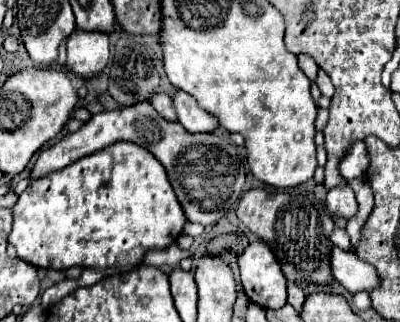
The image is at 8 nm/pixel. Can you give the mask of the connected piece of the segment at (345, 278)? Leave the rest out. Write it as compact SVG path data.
M338 247L332 249L332 269L334 269L334 279L344 285L352 295L360 293L360 291L374 291L374 287L378 287L380 279L376 269L358 259L356 251L342 251Z

